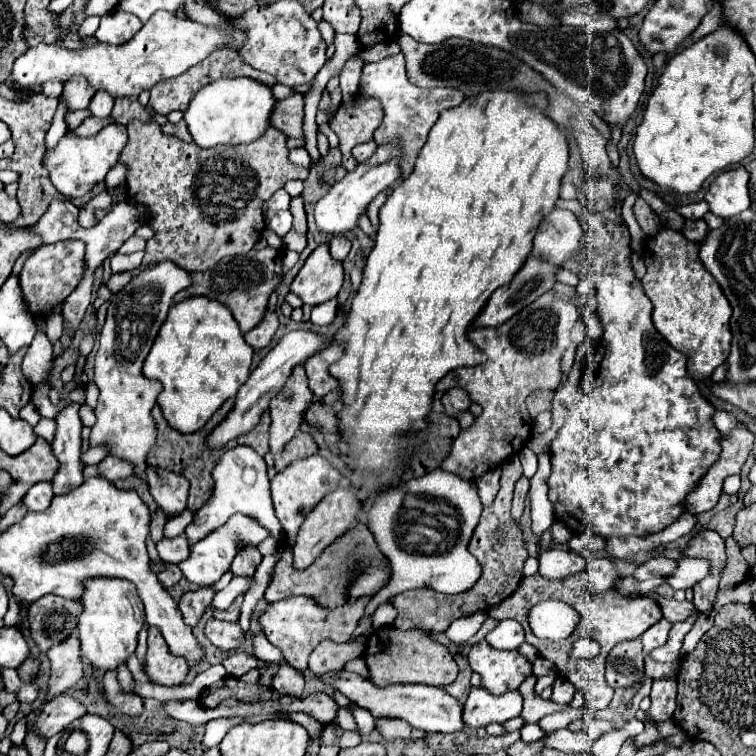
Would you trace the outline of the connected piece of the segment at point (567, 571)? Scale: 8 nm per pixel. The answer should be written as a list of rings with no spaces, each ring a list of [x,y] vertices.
[[[550,549],[540,555],[540,569],[538,573],[546,579],[566,579],[568,575],[586,571],[588,563],[582,555],[564,551],[564,549]]]

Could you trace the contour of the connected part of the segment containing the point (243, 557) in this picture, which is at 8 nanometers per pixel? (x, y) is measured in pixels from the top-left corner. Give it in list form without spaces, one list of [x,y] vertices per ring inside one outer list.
[[[242,547],[232,561],[232,573],[234,575],[252,575],[260,563],[262,555],[256,547]]]

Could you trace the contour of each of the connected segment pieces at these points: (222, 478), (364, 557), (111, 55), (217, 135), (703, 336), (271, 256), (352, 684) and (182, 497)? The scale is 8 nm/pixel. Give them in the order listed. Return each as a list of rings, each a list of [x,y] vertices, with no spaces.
[[[238,445],[234,449],[224,451],[218,465],[212,471],[212,477],[216,483],[212,499],[194,515],[194,521],[184,531],[184,535],[188,535],[188,545],[194,545],[200,539],[204,539],[208,533],[212,533],[214,529],[224,525],[234,513],[244,513],[248,517],[254,517],[260,525],[264,525],[266,529],[272,531],[274,539],[278,539],[278,541],[284,539],[280,521],[274,515],[274,505],[272,505],[272,497],[270,497],[270,479],[266,475],[266,463],[256,451],[252,451],[252,447]]]
[[[356,523],[352,529],[348,529],[340,539],[336,539],[328,549],[324,549],[324,553],[320,555],[320,559],[314,561],[314,565],[306,567],[304,571],[296,571],[296,567],[292,567],[292,545],[284,539],[278,547],[282,551],[282,557],[278,559],[276,567],[274,567],[274,575],[272,581],[266,589],[264,599],[274,603],[292,595],[308,595],[314,597],[320,605],[324,607],[338,607],[350,601],[348,591],[352,587],[352,583],[372,565],[378,567],[388,567],[388,559],[380,553],[374,535],[370,533],[370,529],[366,527],[366,523]]]
[[[156,11],[144,23],[144,27],[128,43],[122,45],[94,43],[82,49],[66,49],[60,45],[40,43],[36,47],[30,47],[14,61],[10,81],[16,83],[20,89],[30,89],[40,87],[44,85],[44,81],[50,79],[68,83],[74,77],[86,77],[86,81],[96,91],[106,91],[114,99],[138,96],[142,91],[150,91],[160,81],[168,81],[182,75],[222,45],[228,47],[220,29],[194,23],[190,19],[178,19],[174,13],[168,11]]]
[[[234,77],[234,79],[220,79],[202,87],[190,107],[184,113],[184,121],[192,133],[194,143],[200,147],[216,147],[216,145],[244,145],[260,139],[264,131],[268,131],[272,119],[272,107],[276,107],[276,97],[272,87],[266,83],[256,83],[248,77]]]
[[[660,227],[660,231],[646,241],[644,261],[648,273],[642,279],[644,291],[654,305],[654,327],[674,349],[688,355],[688,371],[696,381],[710,377],[712,371],[728,359],[732,341],[732,307],[716,279],[712,279],[710,271],[698,259],[698,249],[700,243],[686,239],[682,231]]]
[[[266,245],[264,249],[252,249],[244,255],[224,257],[208,271],[190,273],[192,285],[186,287],[186,291],[178,293],[174,297],[174,303],[182,301],[184,297],[190,297],[190,295],[206,295],[210,299],[216,299],[216,301],[230,307],[230,311],[232,311],[234,319],[238,321],[240,329],[244,333],[248,333],[266,315],[268,297],[274,293],[274,289],[280,285],[280,281],[284,277],[282,263],[284,263],[284,249],[274,249],[270,245]]]
[[[328,672],[318,677],[327,685],[340,689],[358,707],[368,709],[374,717],[400,717],[400,719],[406,719],[412,727],[422,729],[422,731],[456,733],[456,731],[464,729],[462,707],[442,687],[416,685],[416,683],[414,685],[396,683],[396,685],[388,685],[388,687],[376,687],[376,685],[370,683],[370,679],[364,679],[364,677],[356,675],[356,673],[340,673],[336,675],[334,672]]]
[[[148,467],[146,471],[150,493],[168,518],[187,508],[188,481],[182,475],[164,471],[162,467]]]

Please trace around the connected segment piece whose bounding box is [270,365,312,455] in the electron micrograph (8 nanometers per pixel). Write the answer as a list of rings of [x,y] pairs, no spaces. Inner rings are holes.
[[[298,365],[292,371],[292,377],[288,379],[286,387],[270,401],[270,415],[272,415],[272,427],[270,427],[270,451],[272,455],[278,455],[280,449],[286,447],[286,443],[296,435],[296,431],[302,425],[304,407],[308,407],[312,401],[312,391],[308,387],[308,377],[304,373],[304,367]]]

